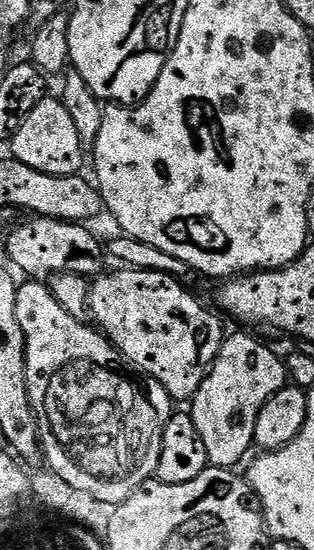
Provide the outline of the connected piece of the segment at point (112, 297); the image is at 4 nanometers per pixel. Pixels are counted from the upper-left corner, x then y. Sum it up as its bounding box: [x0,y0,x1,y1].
[91,271,226,401]

